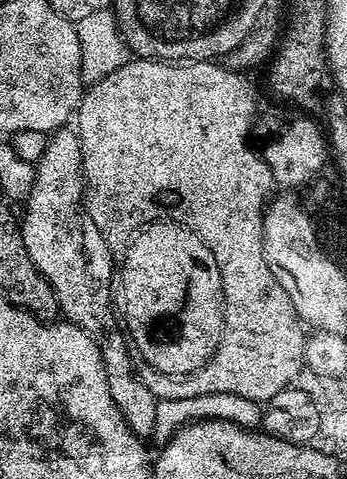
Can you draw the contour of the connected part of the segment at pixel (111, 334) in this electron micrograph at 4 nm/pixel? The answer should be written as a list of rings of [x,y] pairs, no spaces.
[[[59,129],[49,136],[44,147],[43,156],[34,164],[35,185],[31,195],[25,199],[26,212],[20,215],[22,240],[24,249],[28,249],[28,257],[36,265],[36,269],[52,285],[54,295],[58,299],[58,310],[69,322],[84,329],[96,341],[100,349],[100,357],[104,361],[104,373],[108,377],[108,393],[112,393],[112,401],[116,401],[116,409],[124,417],[128,429],[140,437],[153,436],[156,425],[156,405],[158,399],[150,392],[144,381],[140,381],[135,360],[130,360],[132,347],[120,326],[119,316],[114,316],[114,299],[110,296],[110,286],[116,283],[116,261],[110,246],[104,241],[100,229],[92,221],[86,211],[84,198],[84,180],[82,178],[82,146],[77,130]]]

